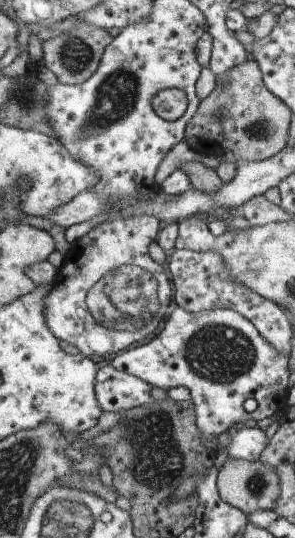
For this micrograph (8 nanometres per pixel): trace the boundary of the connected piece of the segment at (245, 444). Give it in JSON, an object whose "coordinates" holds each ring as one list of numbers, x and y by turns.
{"coordinates":[[258,426,239,428,231,435,232,442,228,447,228,458,256,461,269,442,265,431]]}

